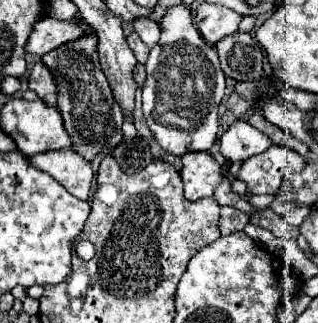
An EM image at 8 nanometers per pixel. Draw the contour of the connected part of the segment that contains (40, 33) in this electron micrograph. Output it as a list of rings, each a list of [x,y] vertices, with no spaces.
[[[43,16],[33,26],[33,32],[31,32],[29,40],[27,40],[25,50],[43,56],[43,54],[59,48],[61,44],[73,42],[73,40],[85,36],[85,34],[87,32],[81,28],[79,16],[75,16],[71,20],[57,20],[53,16]]]

